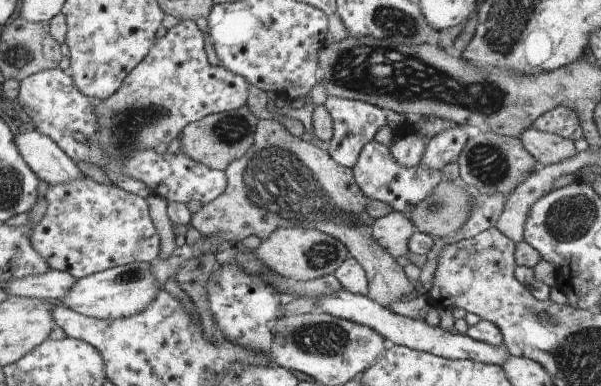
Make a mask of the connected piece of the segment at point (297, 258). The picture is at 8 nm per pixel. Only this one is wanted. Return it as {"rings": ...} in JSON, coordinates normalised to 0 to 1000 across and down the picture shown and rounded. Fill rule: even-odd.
{"rings":[[[464,588],[418,653],[438,687],[444,687],[473,720],[506,731],[556,710],[582,666],[576,632],[569,624],[541,601],[499,588]]]}

